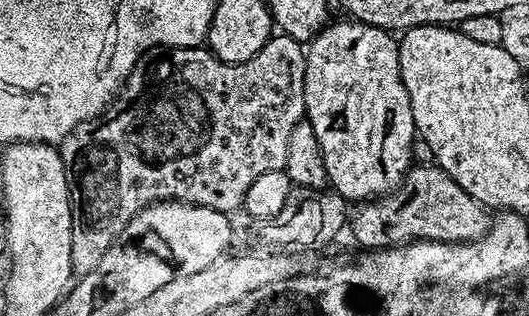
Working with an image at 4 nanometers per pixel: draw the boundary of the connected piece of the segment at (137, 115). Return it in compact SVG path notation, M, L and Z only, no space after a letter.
M285 35L271 36L269 43L252 59L244 63L224 63L206 47L183 49L181 47L159 47L142 54L134 70L128 74L121 93L106 106L106 110L91 121L72 127L72 131L60 142L62 162L66 165L66 178L70 184L70 206L72 207L72 267L75 274L93 275L104 259L104 251L112 247L118 236L128 227L130 220L142 209L155 205L158 201L183 201L189 205L199 205L215 209L221 213L233 214L233 209L241 210L246 203L248 187L268 171L285 169L288 159L288 139L292 131L306 115L304 103L304 75L306 74L306 50L303 42Z

